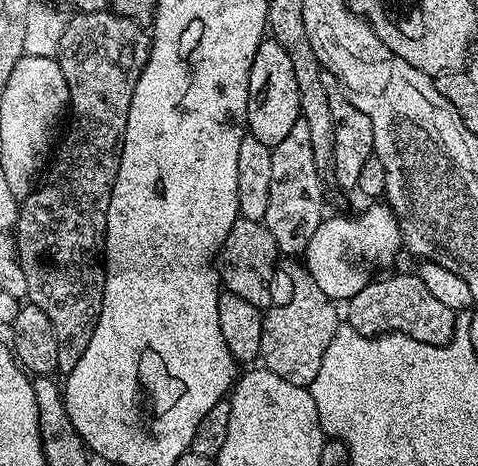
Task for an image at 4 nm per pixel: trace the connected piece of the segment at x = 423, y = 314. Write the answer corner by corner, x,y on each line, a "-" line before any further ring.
415,272
395,274
392,278
376,277
368,286
361,288
357,296
346,299
345,306
346,325
366,338
394,332
440,346
448,342
455,331
456,311
445,308
437,296
430,294
429,288
425,288
425,280
421,280

